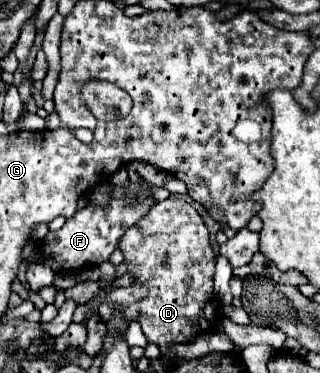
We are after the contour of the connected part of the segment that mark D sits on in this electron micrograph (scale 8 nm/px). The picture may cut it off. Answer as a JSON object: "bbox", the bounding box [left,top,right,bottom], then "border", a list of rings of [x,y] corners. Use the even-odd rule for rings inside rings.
{"bbox":[98,198,216,354],"border":[[[180,198],[156,202],[154,208],[122,236],[120,250],[124,252],[128,272],[134,274],[138,284],[114,288],[108,294],[98,310],[104,320],[114,308],[122,310],[128,322],[132,318],[140,320],[144,336],[148,342],[158,344],[162,354],[168,354],[168,346],[174,342],[194,340],[200,322],[208,322],[208,318],[210,322],[216,322],[212,290],[216,258],[210,248],[204,220],[192,204]]]}

